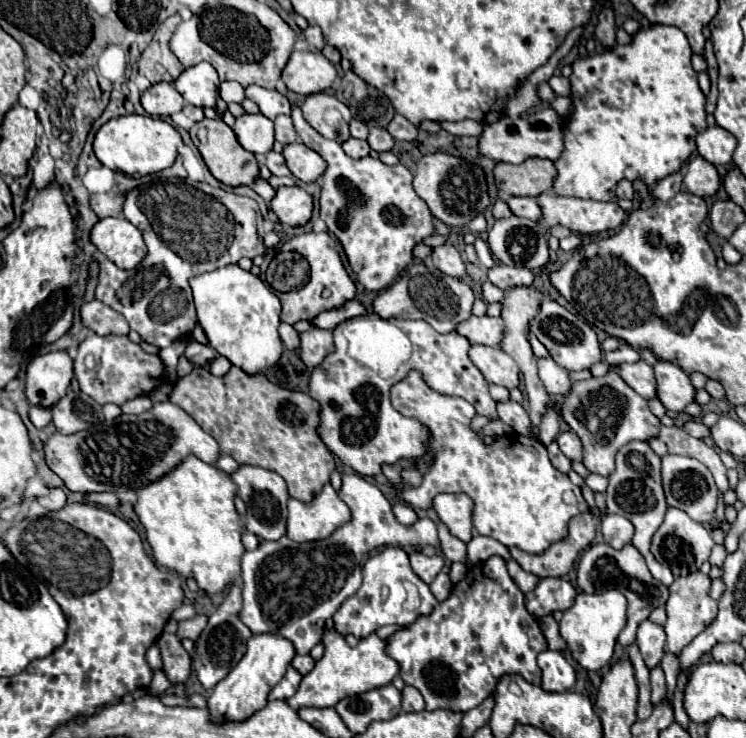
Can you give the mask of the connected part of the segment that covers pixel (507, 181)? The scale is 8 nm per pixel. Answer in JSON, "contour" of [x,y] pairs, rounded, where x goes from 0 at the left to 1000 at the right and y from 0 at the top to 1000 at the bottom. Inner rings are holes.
{"contour":[[[709,213],[696,224],[666,221],[661,229],[666,256],[680,264],[720,267],[723,262],[739,256],[741,237],[744,237],[741,218],[723,213]]]}

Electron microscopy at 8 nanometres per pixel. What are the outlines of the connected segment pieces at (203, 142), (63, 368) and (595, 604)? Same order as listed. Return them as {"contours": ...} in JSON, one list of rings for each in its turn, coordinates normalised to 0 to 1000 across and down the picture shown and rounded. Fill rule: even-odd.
{"contours":[[[[272,161],[272,164],[264,164],[256,175],[253,175],[253,183],[261,194],[261,199],[267,202],[269,213],[275,215],[280,232],[286,234],[288,243],[294,243],[296,248],[307,251],[307,253],[318,253],[318,251],[339,251],[342,240],[347,237],[347,229],[345,229],[345,218],[342,218],[342,210],[328,205],[318,188],[315,188],[315,180],[307,169],[302,169],[296,161]]],[[[87,476],[47,484],[34,503],[34,535],[47,551],[71,554],[90,533],[98,511],[98,486]]],[[[816,798],[808,804],[773,804],[768,820],[755,828],[755,839],[749,844],[752,863],[760,869],[760,877],[768,893],[784,904],[787,909],[808,907],[819,890],[827,871],[827,860],[840,844],[840,817],[838,806],[827,798]]]]}

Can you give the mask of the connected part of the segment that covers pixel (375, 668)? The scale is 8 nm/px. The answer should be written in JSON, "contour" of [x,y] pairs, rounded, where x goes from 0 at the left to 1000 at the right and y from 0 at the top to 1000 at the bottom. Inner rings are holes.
{"contour":[[[441,852],[433,860],[433,874],[433,890],[422,898],[422,907],[403,920],[398,939],[385,947],[385,955],[395,963],[401,963],[403,958],[449,958],[460,944],[481,942],[500,931],[519,928],[535,912],[532,898],[516,888],[516,869],[505,860],[484,866],[479,877],[468,877],[460,860],[454,860],[449,852]]]}

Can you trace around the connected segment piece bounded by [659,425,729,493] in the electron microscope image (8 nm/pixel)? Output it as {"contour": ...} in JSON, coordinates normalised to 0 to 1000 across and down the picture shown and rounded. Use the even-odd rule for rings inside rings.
{"contour":[[[886,576],[883,581],[883,592],[891,598],[894,608],[899,614],[908,614],[908,617],[924,617],[924,619],[932,619],[937,622],[940,627],[948,630],[948,636],[956,641],[958,646],[958,654],[961,660],[972,668],[977,654],[975,654],[975,636],[972,630],[966,627],[964,617],[948,606],[940,595],[932,595],[932,592],[924,592],[918,584],[913,584],[910,579],[891,579]]]}

